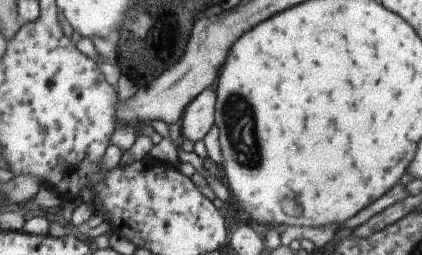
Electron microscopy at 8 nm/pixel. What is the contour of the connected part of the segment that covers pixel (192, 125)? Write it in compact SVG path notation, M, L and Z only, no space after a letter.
M216 87L204 91L189 105L181 122L182 138L191 141L203 141L217 121L217 90Z

